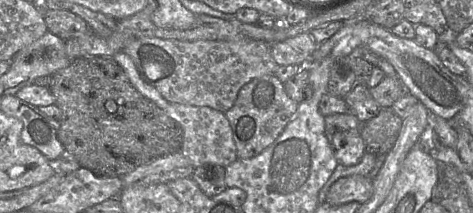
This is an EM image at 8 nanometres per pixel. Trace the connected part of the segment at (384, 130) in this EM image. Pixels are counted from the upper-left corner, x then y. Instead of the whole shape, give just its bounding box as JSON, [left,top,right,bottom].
[360,108,403,157]

